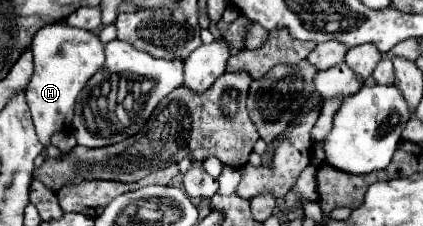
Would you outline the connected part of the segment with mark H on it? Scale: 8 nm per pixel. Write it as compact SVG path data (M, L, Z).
M65 22L43 26L35 34L31 50L33 50L35 74L25 90L25 100L31 110L39 142L43 146L49 146L51 134L67 130L71 126L71 114L75 108L77 94L87 84L91 74L95 74L103 66L105 54L97 32L73 28L67 26Z

